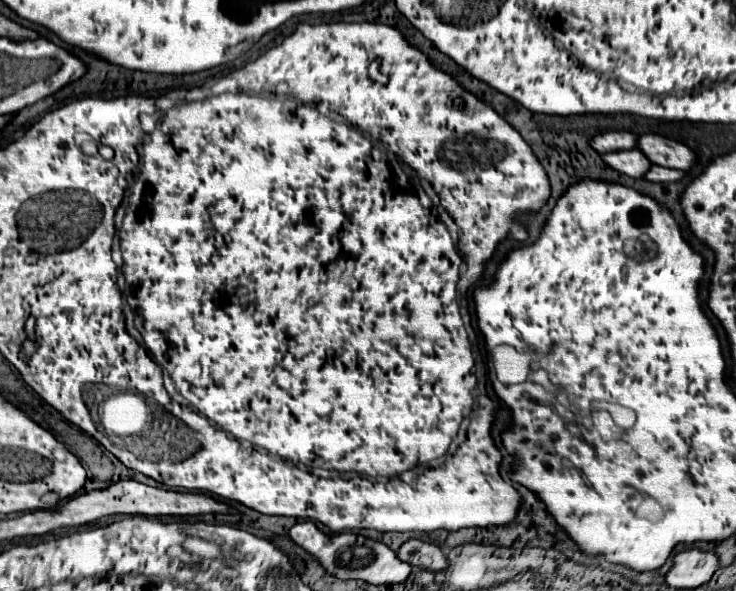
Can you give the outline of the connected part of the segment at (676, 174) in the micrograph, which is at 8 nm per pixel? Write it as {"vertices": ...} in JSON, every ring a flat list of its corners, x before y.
{"vertices":[[650,166,650,170,644,176,644,180,648,182,678,182,680,178,682,178,680,170,670,170,662,166]]}

